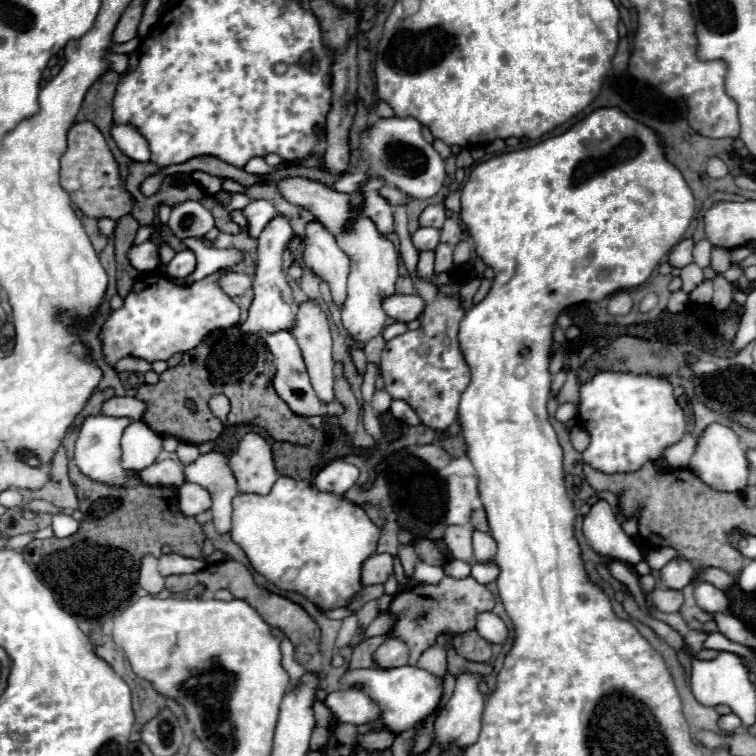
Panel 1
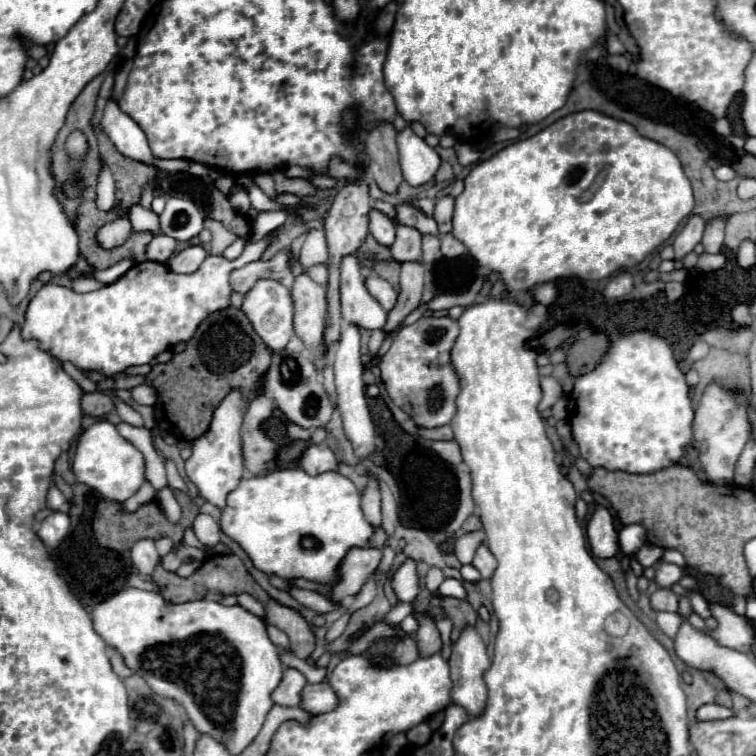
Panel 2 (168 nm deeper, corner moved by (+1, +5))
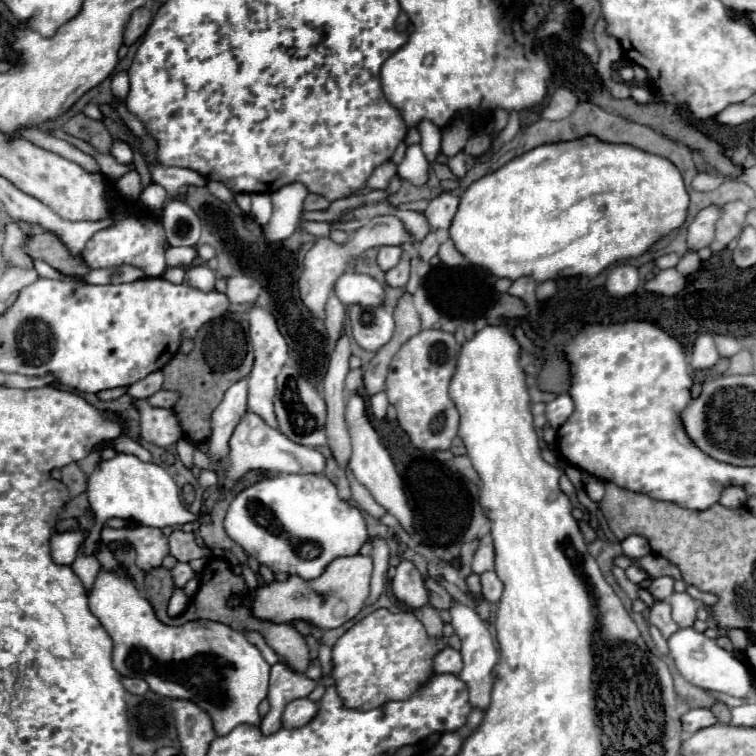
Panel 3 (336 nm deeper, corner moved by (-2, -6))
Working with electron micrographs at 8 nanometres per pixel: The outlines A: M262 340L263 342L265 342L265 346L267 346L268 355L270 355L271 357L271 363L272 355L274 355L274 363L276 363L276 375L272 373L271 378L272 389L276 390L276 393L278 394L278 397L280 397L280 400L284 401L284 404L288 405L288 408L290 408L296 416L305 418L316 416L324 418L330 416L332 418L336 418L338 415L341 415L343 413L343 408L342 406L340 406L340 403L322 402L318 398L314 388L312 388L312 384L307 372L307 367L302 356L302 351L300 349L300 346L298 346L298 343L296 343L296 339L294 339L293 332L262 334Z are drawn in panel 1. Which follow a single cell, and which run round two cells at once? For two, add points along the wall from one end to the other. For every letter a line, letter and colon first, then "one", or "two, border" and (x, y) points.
A: one

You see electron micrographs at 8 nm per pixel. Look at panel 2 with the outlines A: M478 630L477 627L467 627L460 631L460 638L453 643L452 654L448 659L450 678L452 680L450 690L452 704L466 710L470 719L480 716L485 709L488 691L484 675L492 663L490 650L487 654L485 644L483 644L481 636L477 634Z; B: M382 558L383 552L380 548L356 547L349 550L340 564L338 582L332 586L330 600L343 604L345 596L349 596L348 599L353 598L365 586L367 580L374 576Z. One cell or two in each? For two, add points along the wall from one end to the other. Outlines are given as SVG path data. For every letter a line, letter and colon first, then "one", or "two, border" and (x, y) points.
A: one
B: one

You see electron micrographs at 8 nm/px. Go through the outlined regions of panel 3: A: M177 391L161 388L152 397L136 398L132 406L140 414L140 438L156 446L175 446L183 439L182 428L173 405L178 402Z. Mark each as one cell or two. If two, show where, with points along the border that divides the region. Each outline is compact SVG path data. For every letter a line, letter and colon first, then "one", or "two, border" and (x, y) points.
A: two, border (149, 398), (148, 401), (153, 406), (172, 408)

